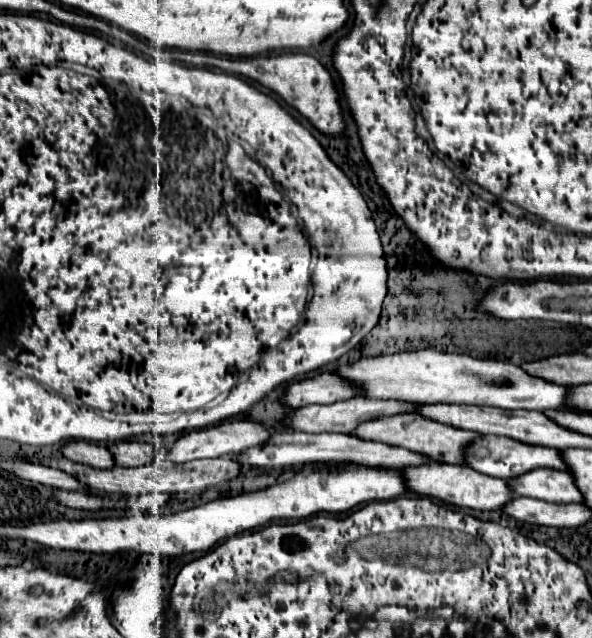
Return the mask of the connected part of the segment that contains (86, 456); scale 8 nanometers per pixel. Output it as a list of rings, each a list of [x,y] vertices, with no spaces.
[[[69,442],[63,446],[63,456],[79,462],[79,464],[87,464],[91,468],[99,468],[99,470],[111,470],[115,468],[115,458],[111,454],[111,450],[107,446],[99,446],[99,444],[81,444],[81,442]]]

